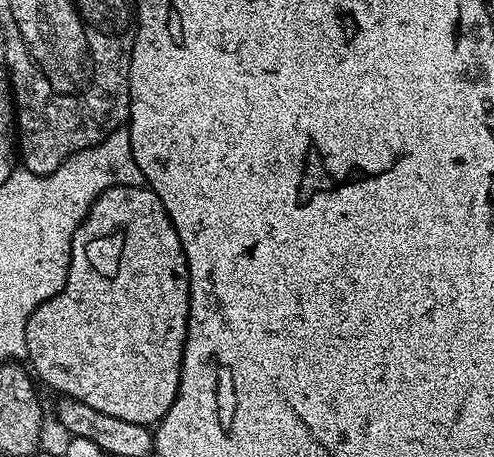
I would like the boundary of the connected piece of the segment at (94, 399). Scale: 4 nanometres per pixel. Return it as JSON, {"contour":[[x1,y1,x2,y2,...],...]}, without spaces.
{"contour":[[147,186,111,187,94,201,87,217,80,222,72,242,72,260,66,277,66,285,53,299,48,299,28,318,26,325,26,356,35,378,41,384,49,383,61,396,76,399,98,409,98,413,110,413,121,421,134,421,147,427,163,419,164,414,174,405,180,384,180,363,184,359,184,343,188,339,188,258,184,255,182,241,162,205,162,201]]}

